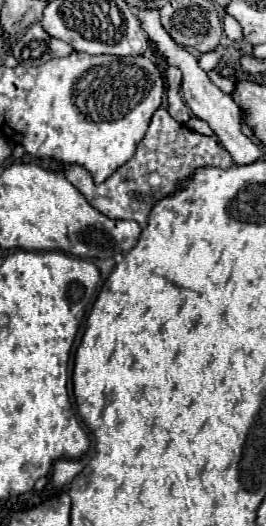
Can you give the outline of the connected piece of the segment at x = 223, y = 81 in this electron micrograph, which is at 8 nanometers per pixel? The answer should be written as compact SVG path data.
M210 70L208 76L210 76L210 80L212 80L220 90L224 90L226 94L232 94L232 90L234 90L234 82L232 82L232 80L218 76L218 72L214 72L214 70Z

